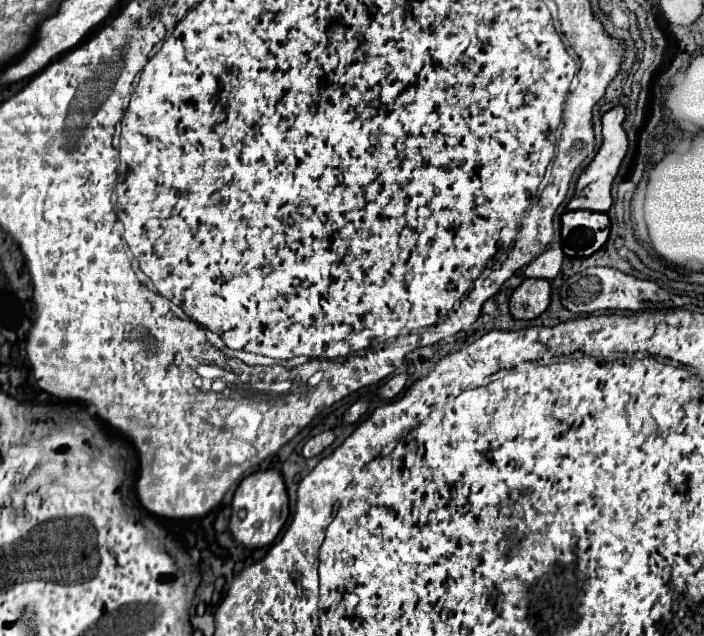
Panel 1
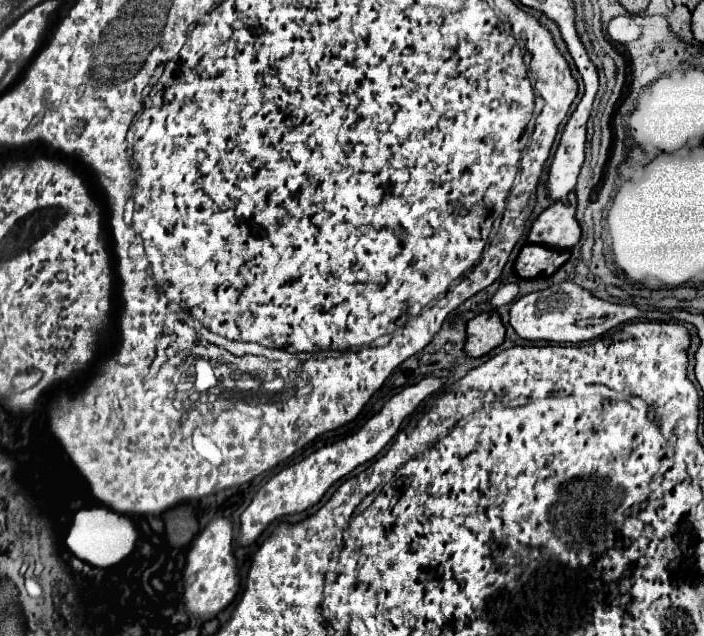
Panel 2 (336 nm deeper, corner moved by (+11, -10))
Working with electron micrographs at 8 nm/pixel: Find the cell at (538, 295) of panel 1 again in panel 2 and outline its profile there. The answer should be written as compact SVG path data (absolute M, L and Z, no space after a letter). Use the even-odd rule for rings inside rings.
M496 310L478 314L468 322L468 338L466 338L466 352L470 356L482 356L490 352L492 348L500 346L506 336L506 328L502 324L502 318Z

